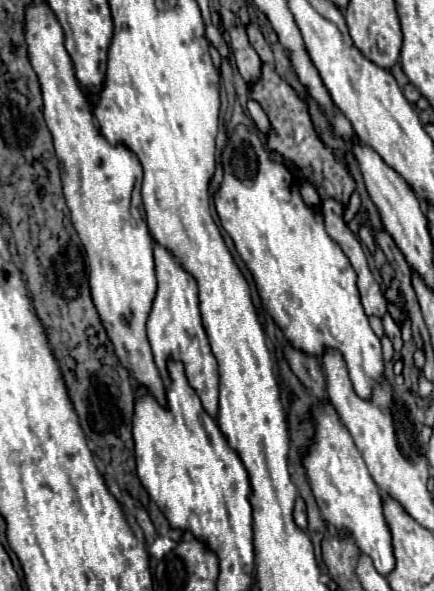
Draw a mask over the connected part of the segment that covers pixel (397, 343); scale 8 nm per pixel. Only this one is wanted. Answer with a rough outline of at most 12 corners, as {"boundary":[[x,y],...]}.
{"boundary":[[389,313],[383,315],[385,335],[391,339],[395,353],[399,355],[401,327]]}

